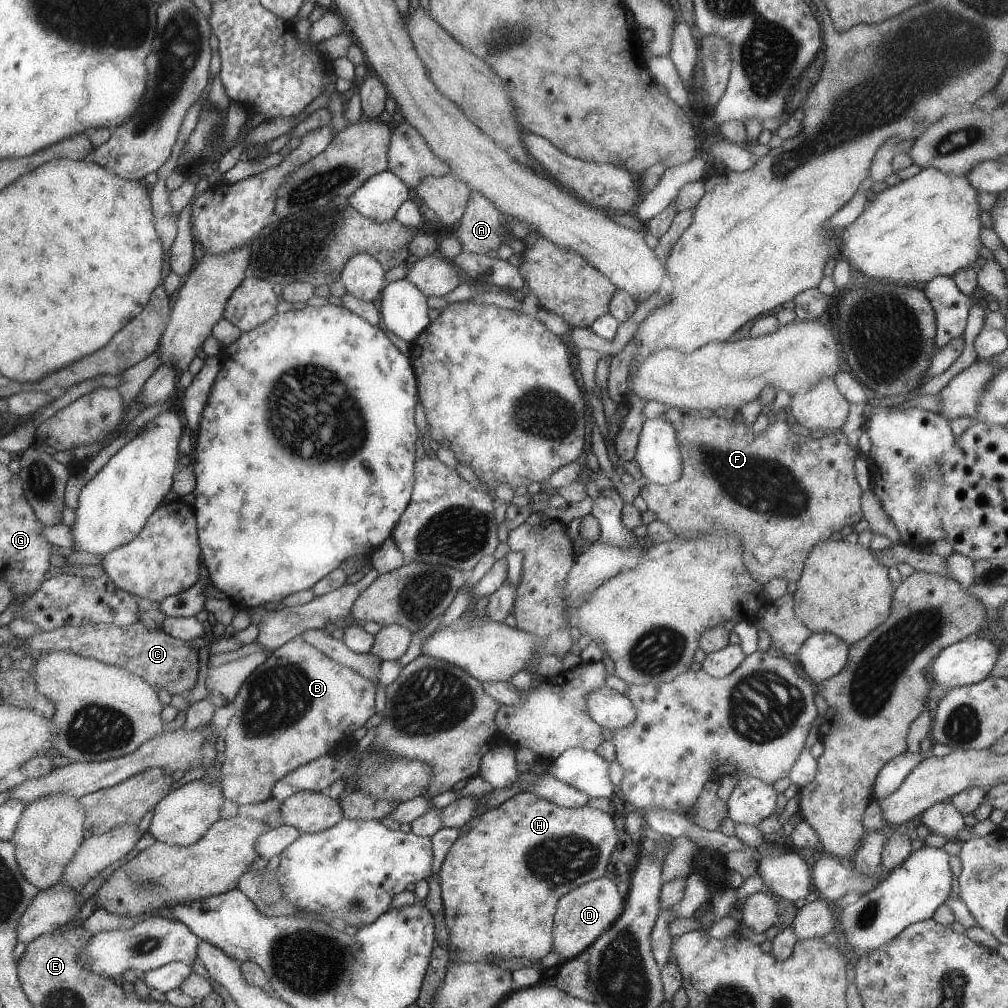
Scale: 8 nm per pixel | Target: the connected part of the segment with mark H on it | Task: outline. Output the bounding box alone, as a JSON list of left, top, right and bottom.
[440,791,618,966]

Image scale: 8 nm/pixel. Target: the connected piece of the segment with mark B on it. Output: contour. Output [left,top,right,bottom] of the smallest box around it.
[219,638,376,806]

